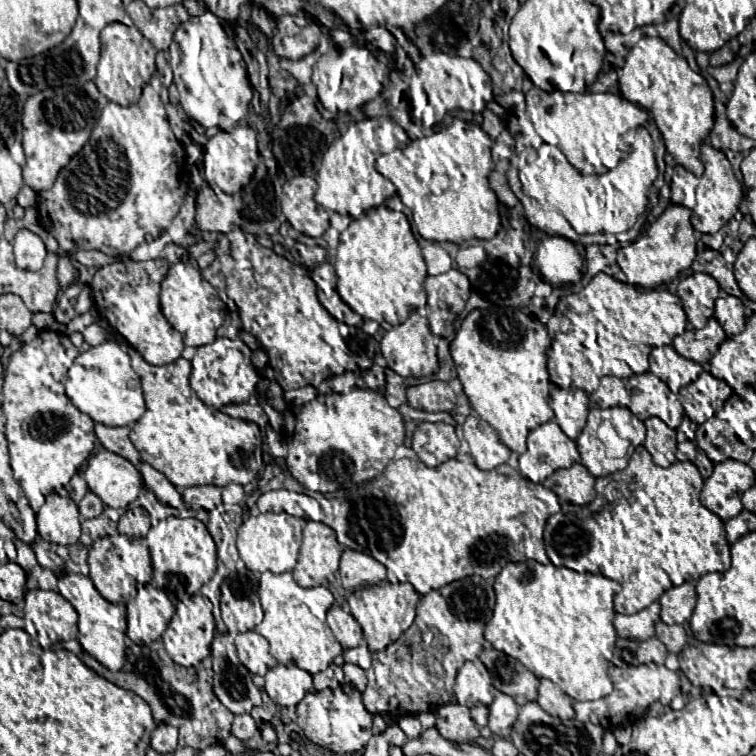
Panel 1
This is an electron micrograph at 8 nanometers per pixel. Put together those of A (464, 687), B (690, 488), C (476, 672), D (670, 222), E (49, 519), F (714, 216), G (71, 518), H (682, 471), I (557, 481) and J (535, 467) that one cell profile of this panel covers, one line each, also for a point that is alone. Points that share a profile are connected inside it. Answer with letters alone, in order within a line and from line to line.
A C
B H
D
E G
F
I
J

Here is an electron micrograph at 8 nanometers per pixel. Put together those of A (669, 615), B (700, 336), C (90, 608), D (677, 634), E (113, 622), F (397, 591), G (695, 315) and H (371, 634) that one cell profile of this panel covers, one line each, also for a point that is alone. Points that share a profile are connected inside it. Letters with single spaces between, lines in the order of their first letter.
A
B
C E
D
F H
G

